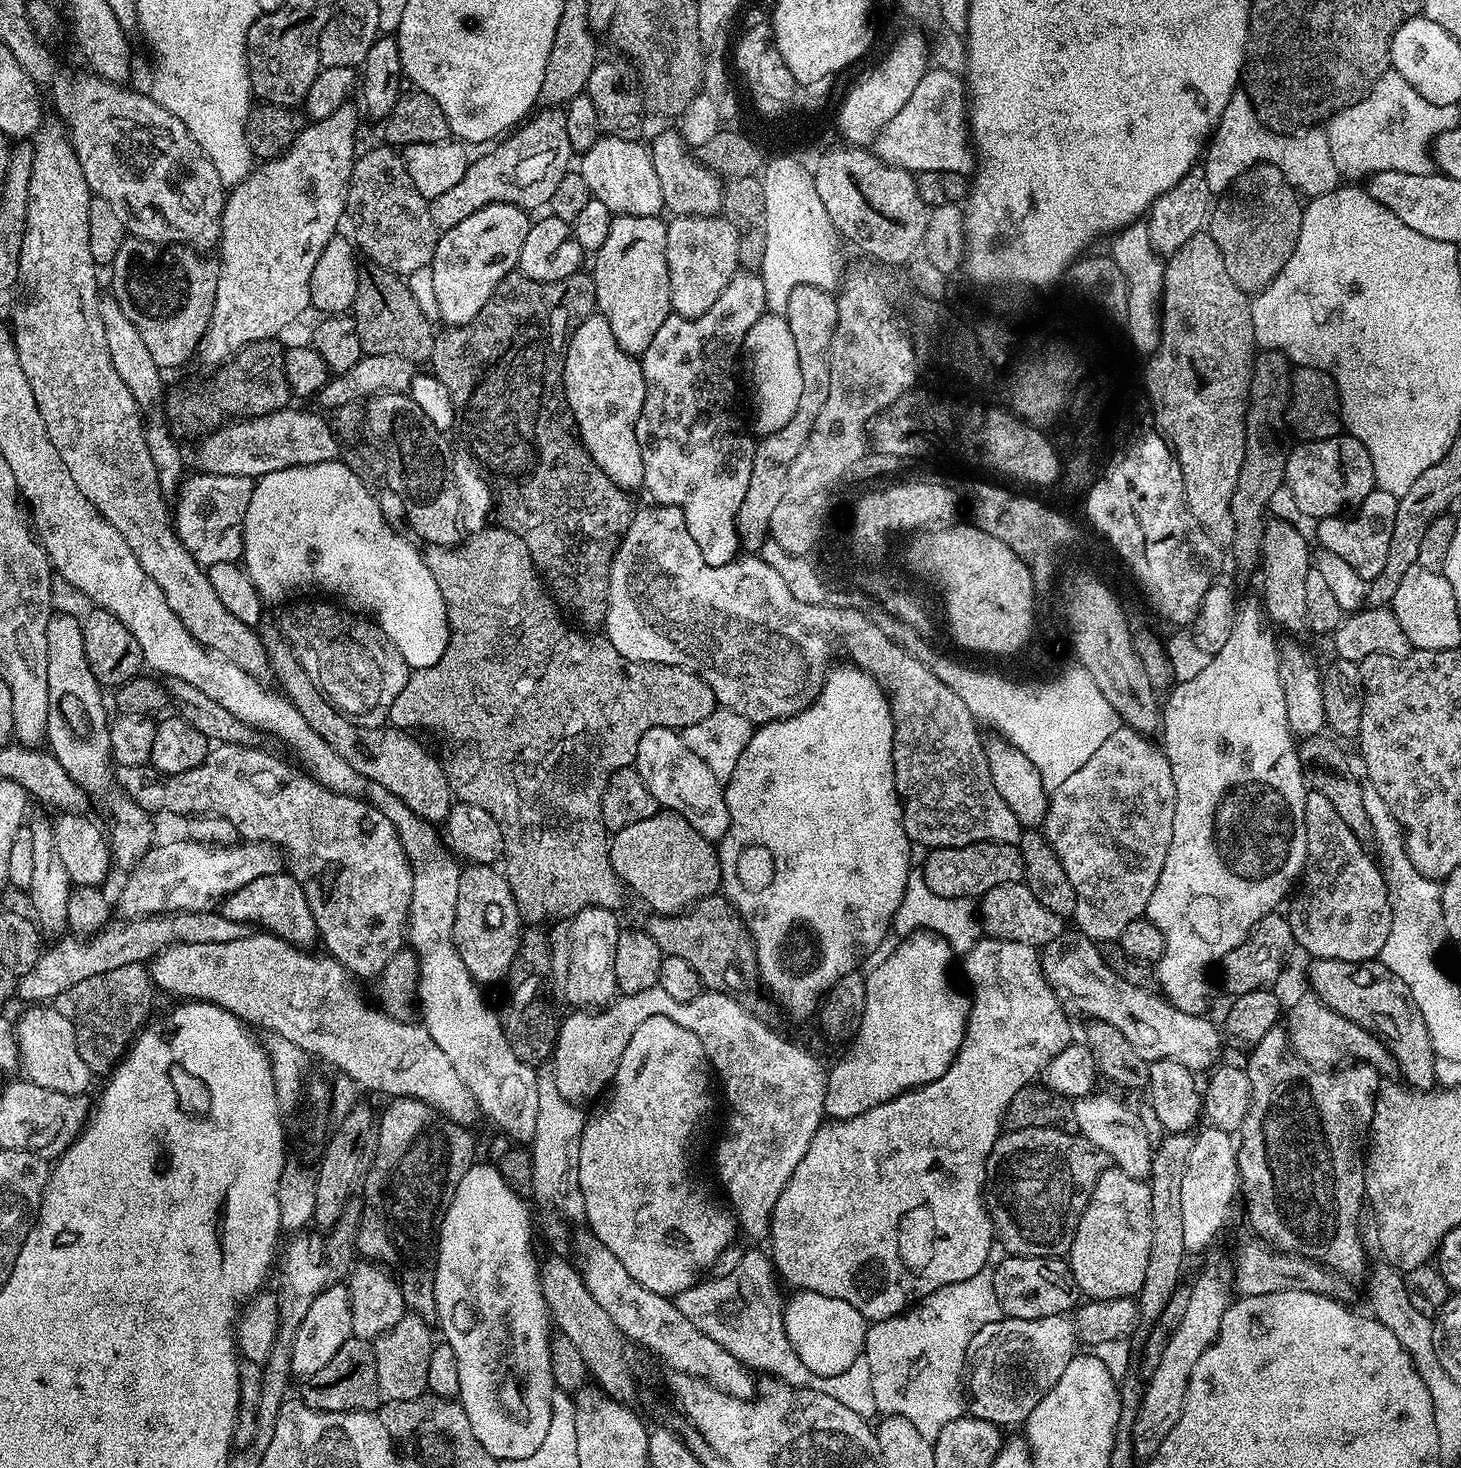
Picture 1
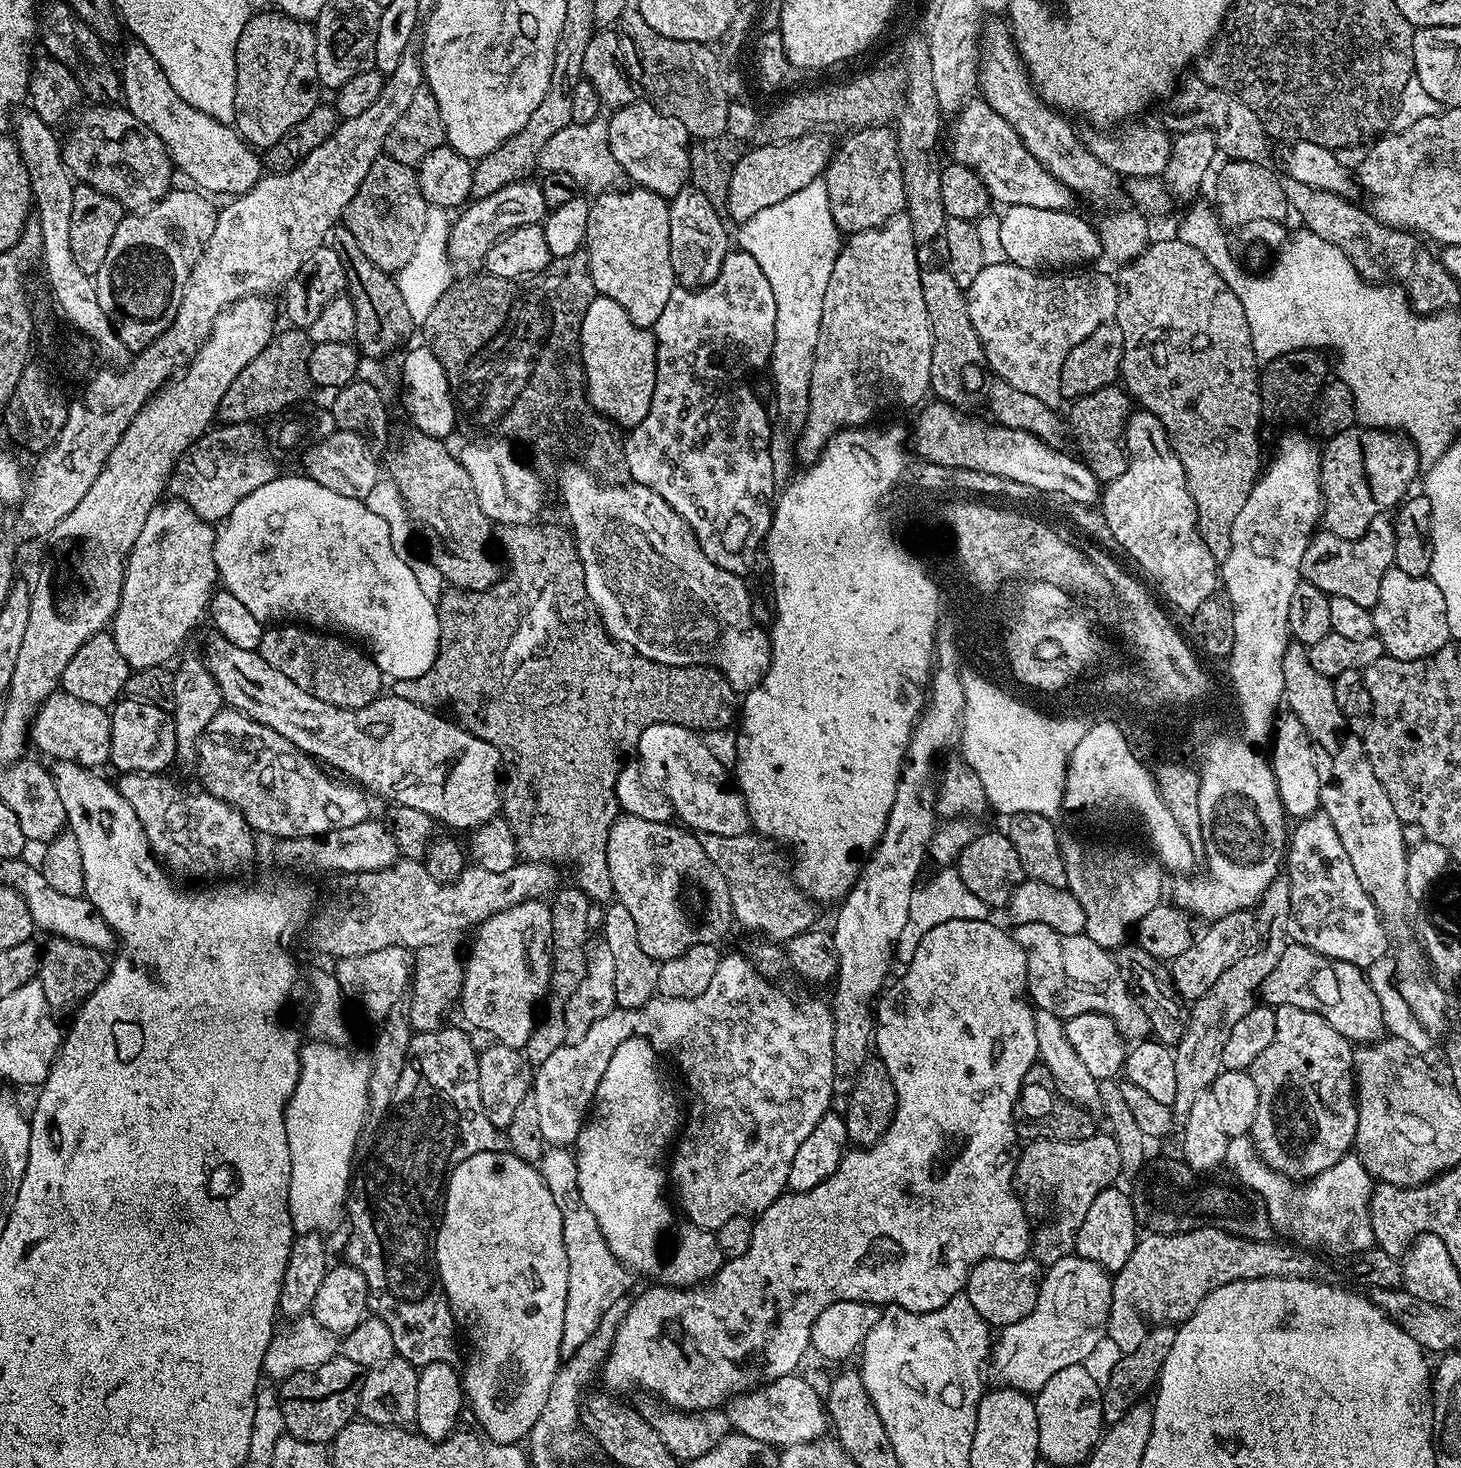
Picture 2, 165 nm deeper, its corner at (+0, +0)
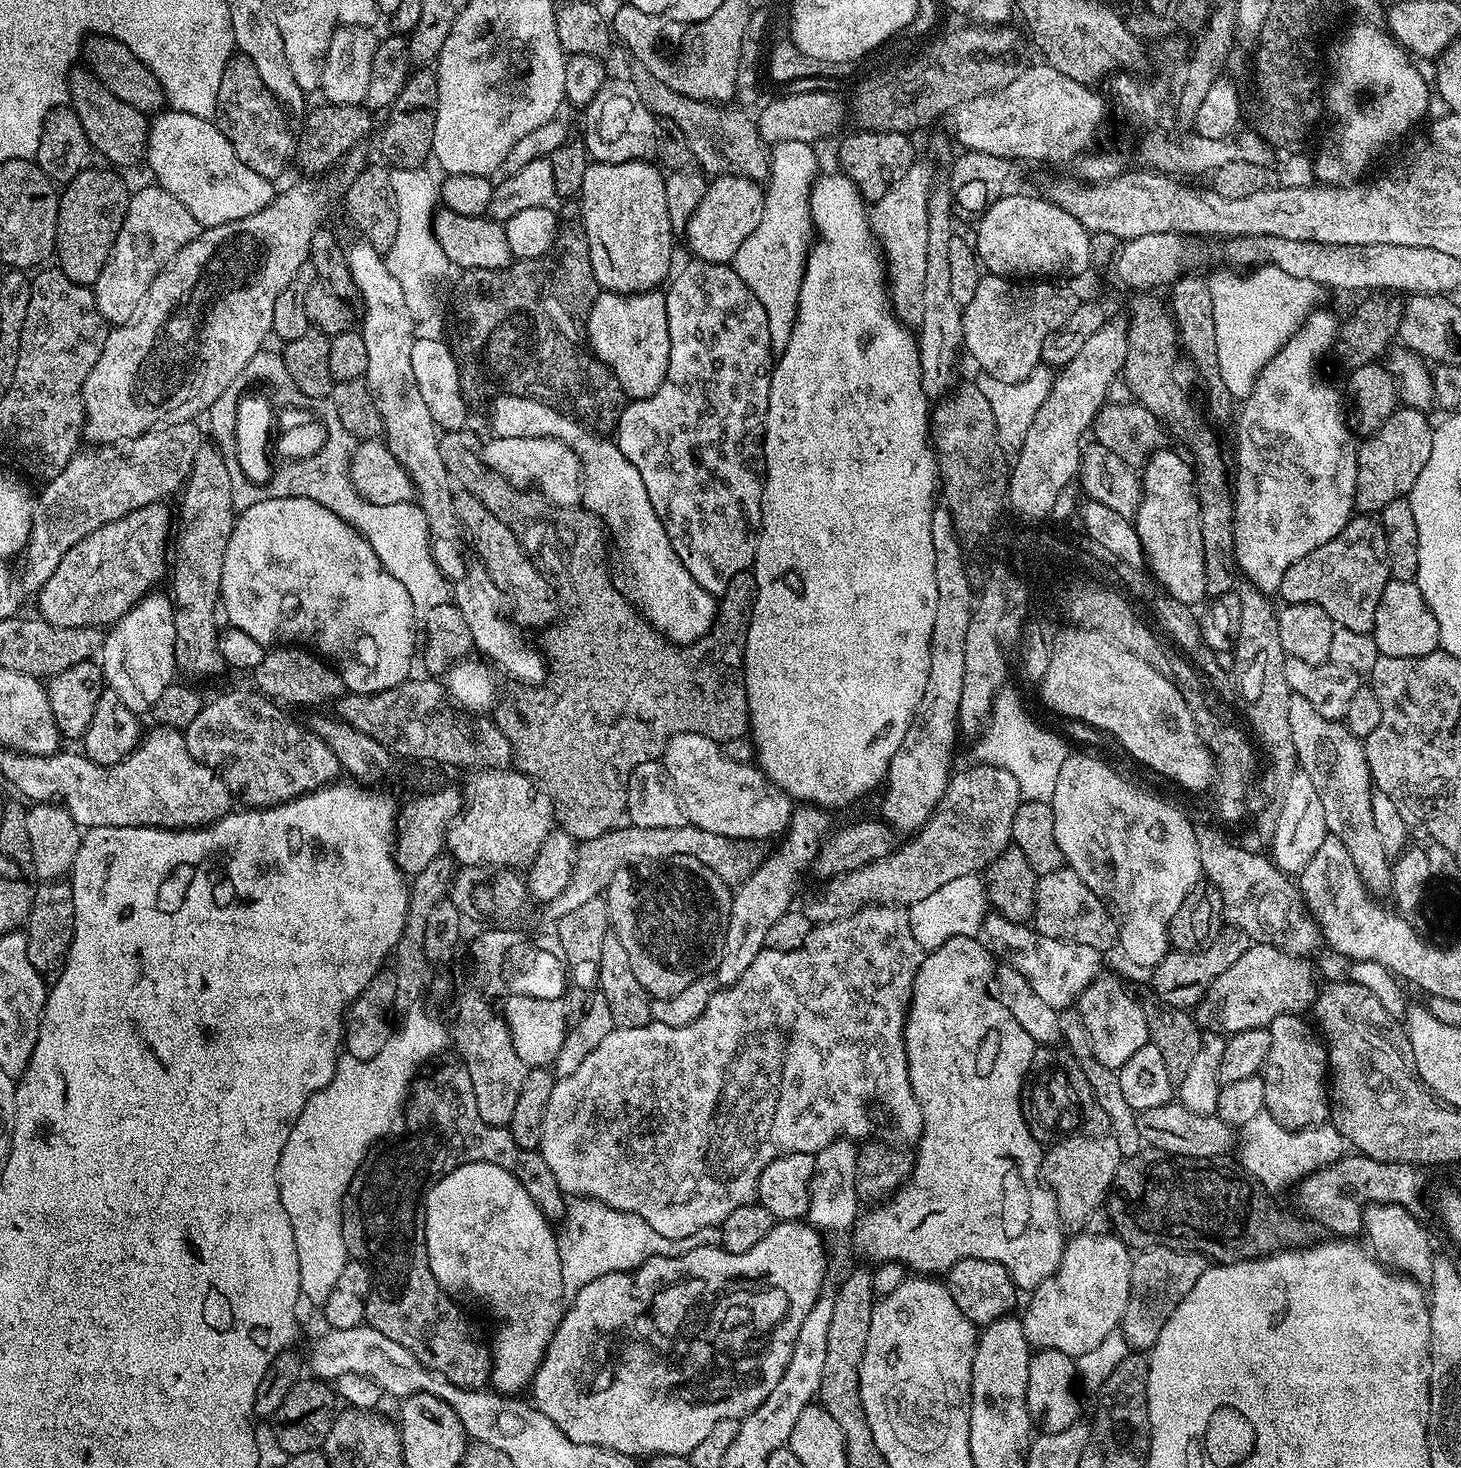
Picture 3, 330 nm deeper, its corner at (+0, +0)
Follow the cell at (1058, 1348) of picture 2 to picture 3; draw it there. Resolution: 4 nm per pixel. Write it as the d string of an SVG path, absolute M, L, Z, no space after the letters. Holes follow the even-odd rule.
M1087 1230L1067 1241L1056 1272L1031 1289L1022 1323L1024 1337L1033 1349L1053 1348L1070 1357L1094 1350L1106 1334L1117 1331L1130 1298L1133 1253L1115 1234Z

